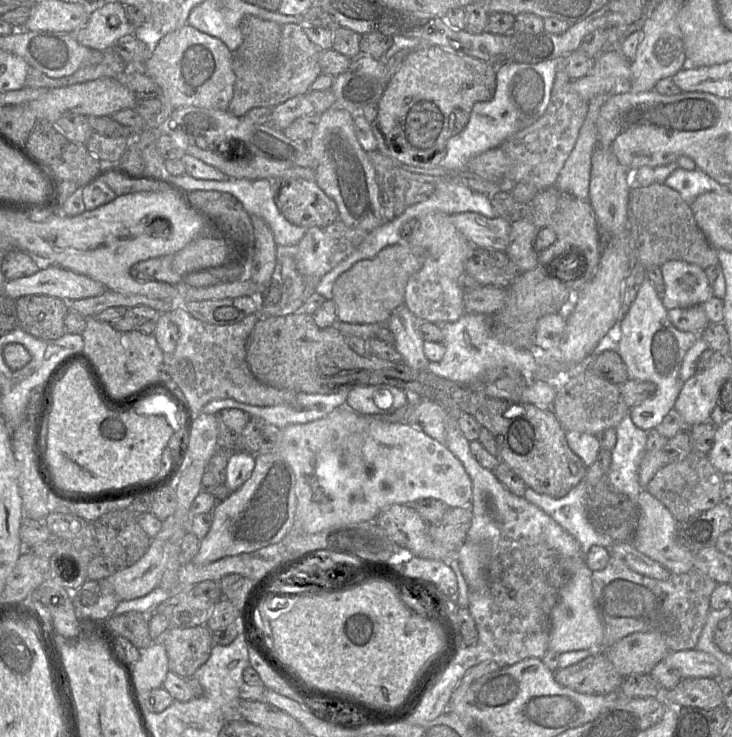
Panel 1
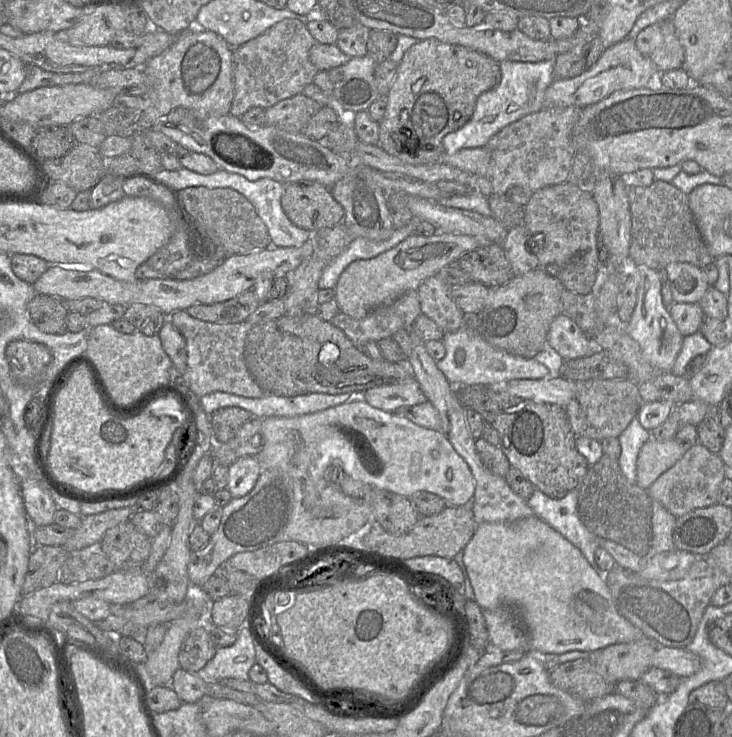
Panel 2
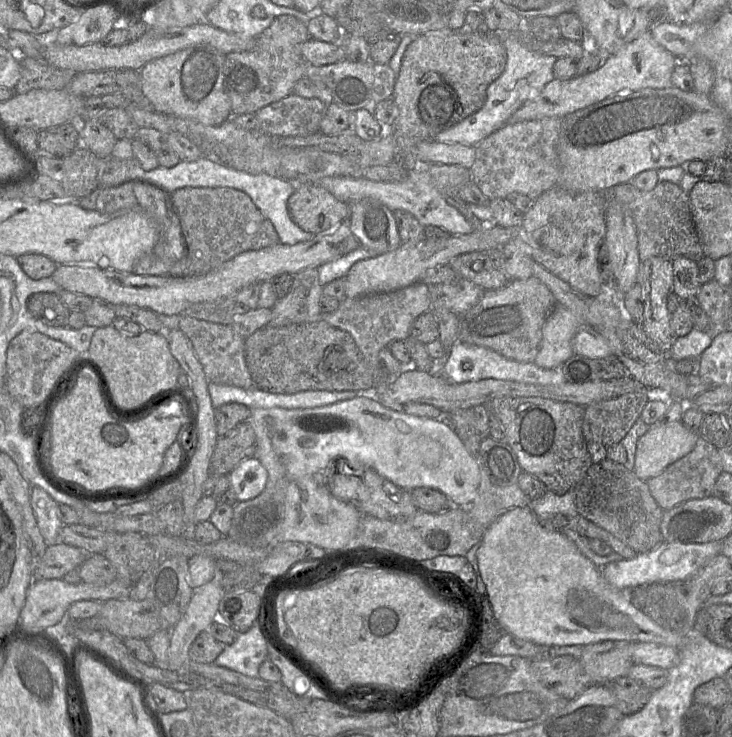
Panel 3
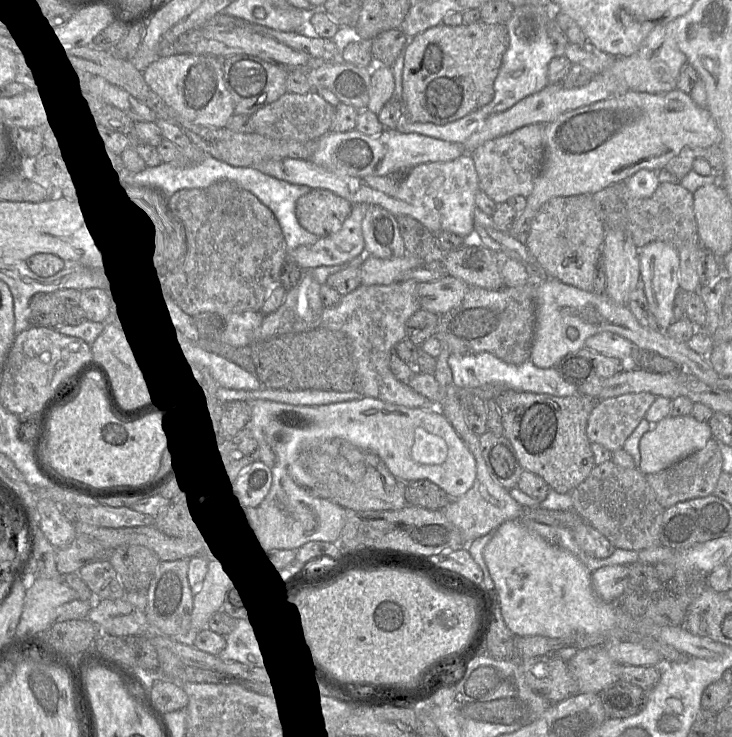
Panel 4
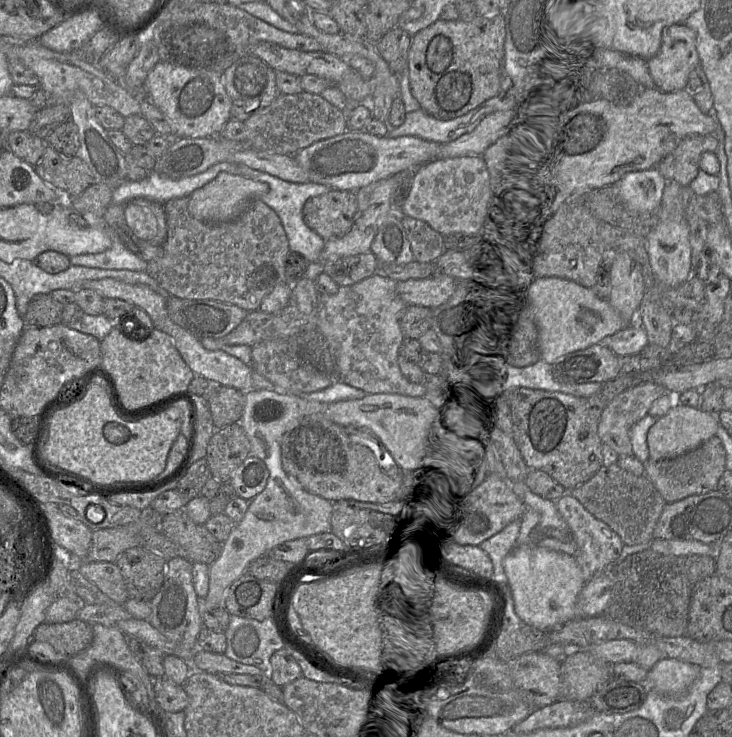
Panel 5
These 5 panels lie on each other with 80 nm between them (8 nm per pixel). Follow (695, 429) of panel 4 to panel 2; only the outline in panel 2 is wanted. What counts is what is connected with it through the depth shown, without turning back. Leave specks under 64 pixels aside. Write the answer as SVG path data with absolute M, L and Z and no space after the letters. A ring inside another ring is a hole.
M650 438L641 448L637 459L637 484L640 488L648 490L649 487L668 469L674 466L688 449L675 439L660 442Z

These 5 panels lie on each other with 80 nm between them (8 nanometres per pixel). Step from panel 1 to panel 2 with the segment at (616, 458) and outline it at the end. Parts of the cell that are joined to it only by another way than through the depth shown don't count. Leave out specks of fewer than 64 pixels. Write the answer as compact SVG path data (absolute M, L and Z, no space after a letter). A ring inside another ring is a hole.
M634 418L629 426L618 437L621 454L618 458L619 467L630 483L637 483L637 459L642 446L651 438L638 418Z

